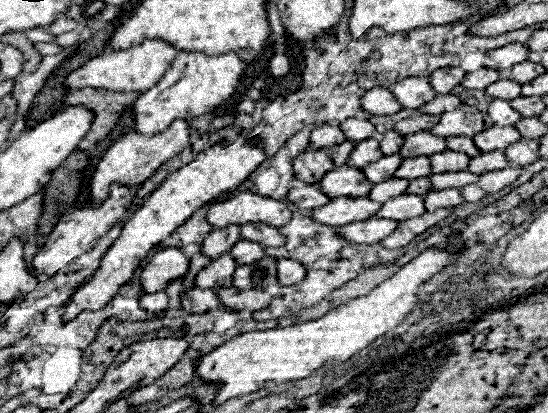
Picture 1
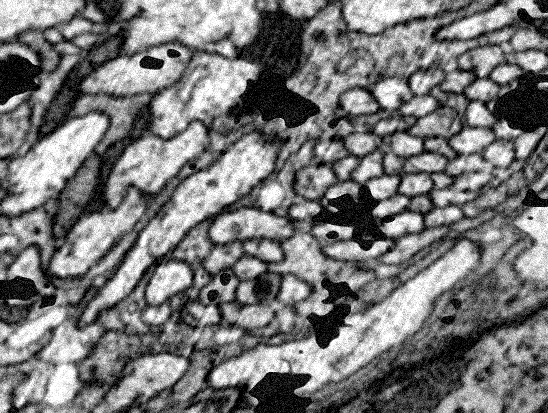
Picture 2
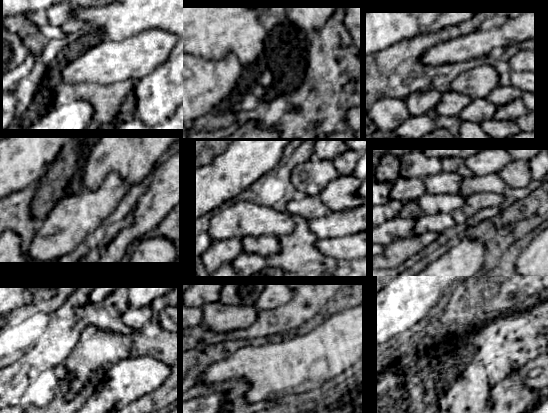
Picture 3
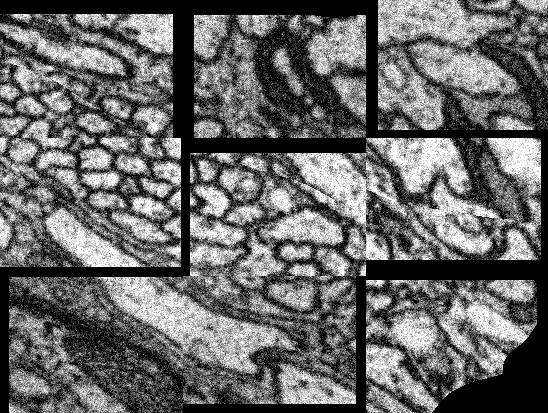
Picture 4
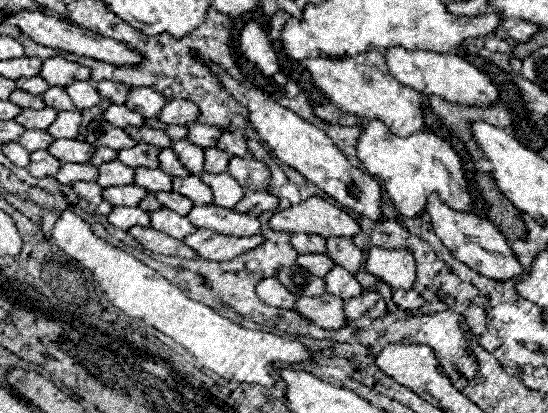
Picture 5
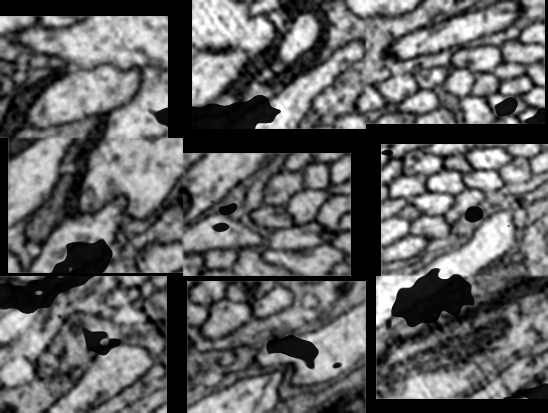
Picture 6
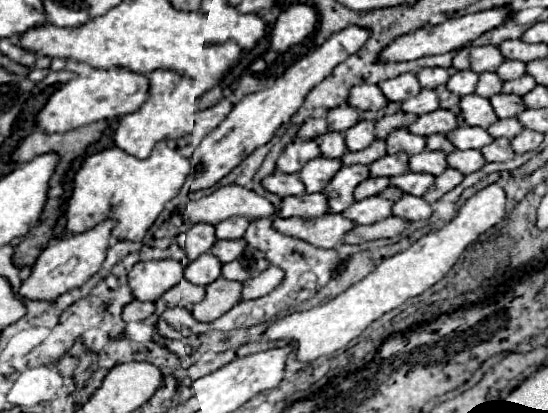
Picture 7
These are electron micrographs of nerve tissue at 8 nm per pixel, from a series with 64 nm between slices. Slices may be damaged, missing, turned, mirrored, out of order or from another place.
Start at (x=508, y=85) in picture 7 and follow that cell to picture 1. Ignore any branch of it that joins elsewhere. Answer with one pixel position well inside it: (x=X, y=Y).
(x=547, y=82)

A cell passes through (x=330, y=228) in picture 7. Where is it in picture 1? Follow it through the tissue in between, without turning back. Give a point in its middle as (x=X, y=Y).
(x=373, y=230)

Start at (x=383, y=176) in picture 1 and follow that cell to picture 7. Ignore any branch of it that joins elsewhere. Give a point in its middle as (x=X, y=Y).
(x=339, y=192)

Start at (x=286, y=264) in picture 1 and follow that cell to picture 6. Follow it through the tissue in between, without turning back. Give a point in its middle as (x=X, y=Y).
(x=280, y=299)

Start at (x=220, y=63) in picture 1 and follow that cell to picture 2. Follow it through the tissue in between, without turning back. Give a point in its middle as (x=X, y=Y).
(x=230, y=80)

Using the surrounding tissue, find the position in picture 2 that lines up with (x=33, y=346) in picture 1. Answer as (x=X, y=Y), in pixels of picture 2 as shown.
(x=37, y=361)

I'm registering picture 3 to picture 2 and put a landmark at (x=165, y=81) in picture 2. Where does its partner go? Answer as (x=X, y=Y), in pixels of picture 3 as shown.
(x=155, y=65)

